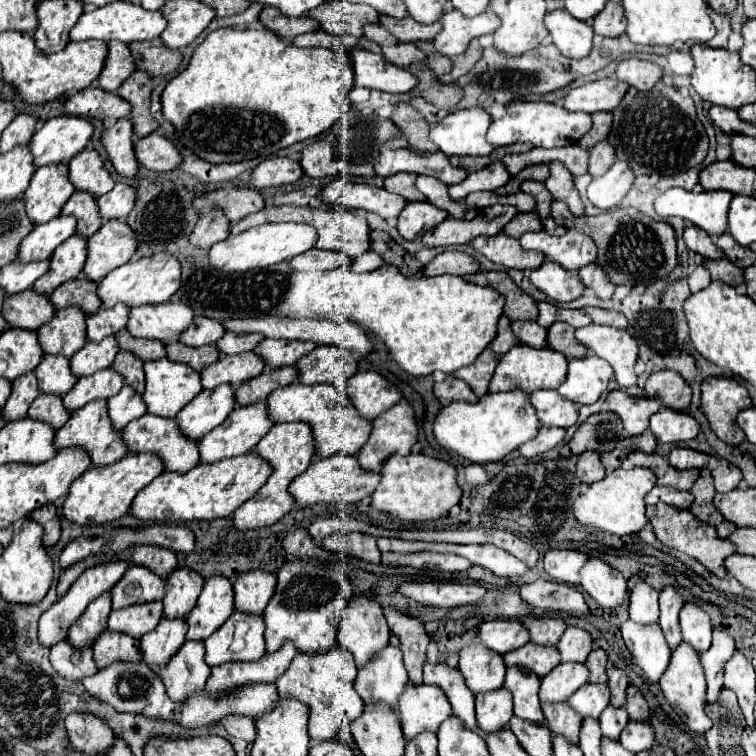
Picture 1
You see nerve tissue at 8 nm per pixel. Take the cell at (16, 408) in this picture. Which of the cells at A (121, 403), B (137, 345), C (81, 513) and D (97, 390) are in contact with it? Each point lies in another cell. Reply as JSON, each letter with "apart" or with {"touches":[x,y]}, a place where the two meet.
{"A":"apart","B":"apart","C":"apart","D":"apart"}

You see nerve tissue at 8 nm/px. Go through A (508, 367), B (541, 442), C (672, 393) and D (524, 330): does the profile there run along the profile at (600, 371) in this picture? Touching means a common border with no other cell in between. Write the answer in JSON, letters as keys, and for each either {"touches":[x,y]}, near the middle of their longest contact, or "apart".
{"A":{"touches":[565,376]},"B":"apart","C":"apart","D":"apart"}

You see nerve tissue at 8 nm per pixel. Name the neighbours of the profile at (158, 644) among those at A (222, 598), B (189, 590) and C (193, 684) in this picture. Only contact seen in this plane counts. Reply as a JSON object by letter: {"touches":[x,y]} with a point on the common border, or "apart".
{"A":{"touches":[187,629]},"B":{"touches":[173,618]},"C":{"touches":[172,657]}}

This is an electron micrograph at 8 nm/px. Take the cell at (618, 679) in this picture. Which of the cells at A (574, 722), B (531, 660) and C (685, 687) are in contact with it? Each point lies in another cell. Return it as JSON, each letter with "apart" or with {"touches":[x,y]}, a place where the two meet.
{"A":"apart","B":"apart","C":"apart"}

